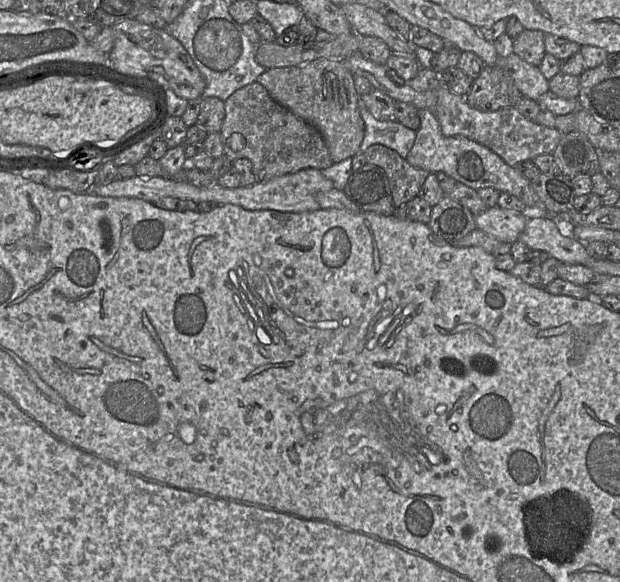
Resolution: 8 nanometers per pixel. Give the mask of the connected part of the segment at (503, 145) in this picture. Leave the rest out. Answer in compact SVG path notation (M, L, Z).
M441 82L435 89L437 98L434 114L444 136L464 136L496 153L508 165L515 167L542 154L552 154L562 133L524 117L516 107L506 107L493 112L476 110L469 106L465 96L454 94Z

